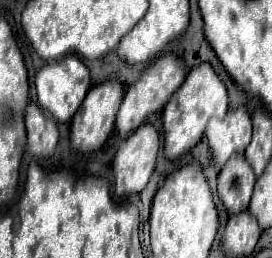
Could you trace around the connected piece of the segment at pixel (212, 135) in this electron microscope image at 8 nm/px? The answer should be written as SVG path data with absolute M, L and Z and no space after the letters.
M240 106L236 110L230 108L226 112L226 118L212 118L210 126L206 126L206 138L218 168L222 168L232 154L244 154L244 148L248 146L252 138L252 122L250 122L250 112L246 110L246 106Z

